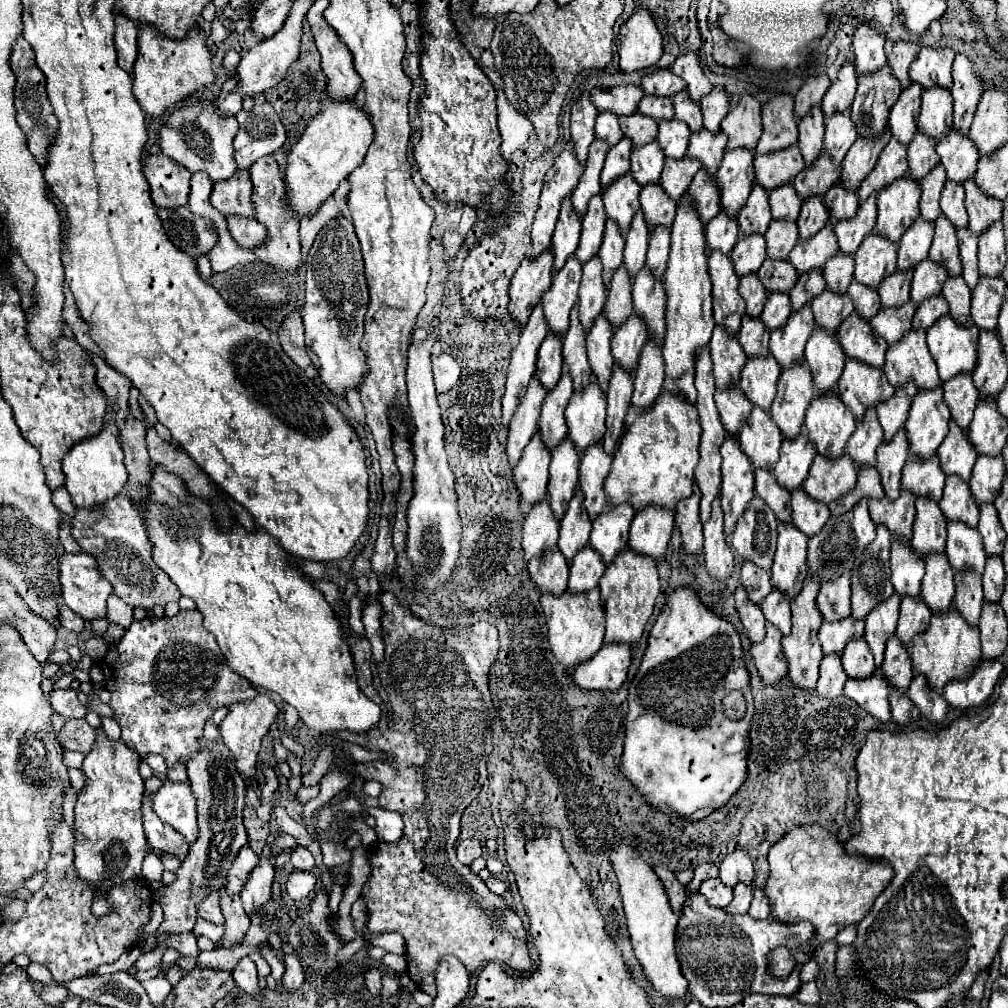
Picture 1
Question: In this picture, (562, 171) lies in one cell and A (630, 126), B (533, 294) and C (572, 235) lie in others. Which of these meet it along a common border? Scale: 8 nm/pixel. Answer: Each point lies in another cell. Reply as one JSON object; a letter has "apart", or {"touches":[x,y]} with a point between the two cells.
{"A":"apart","B":{"touches":[537,257]},"C":{"touches":[556,223]}}

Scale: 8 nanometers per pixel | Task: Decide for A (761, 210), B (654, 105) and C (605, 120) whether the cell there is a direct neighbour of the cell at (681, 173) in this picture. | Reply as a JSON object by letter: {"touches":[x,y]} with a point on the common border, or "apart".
{"A":"apart","B":"apart","C":"apart"}

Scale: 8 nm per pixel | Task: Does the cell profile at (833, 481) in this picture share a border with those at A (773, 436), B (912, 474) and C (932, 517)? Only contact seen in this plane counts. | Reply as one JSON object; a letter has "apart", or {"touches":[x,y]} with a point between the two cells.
{"A":"apart","B":"apart","C":"apart"}

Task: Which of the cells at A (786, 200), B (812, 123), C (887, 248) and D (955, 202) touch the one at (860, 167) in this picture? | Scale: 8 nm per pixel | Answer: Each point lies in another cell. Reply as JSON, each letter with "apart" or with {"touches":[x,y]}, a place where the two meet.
{"A":"apart","B":"apart","C":"apart","D":"apart"}

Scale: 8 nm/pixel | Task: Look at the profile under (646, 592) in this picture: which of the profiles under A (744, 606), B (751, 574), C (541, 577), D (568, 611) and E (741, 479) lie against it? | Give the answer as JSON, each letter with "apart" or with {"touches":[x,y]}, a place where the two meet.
{"A":"apart","B":"apart","C":"apart","D":{"touches":[604,614]},"E":"apart"}

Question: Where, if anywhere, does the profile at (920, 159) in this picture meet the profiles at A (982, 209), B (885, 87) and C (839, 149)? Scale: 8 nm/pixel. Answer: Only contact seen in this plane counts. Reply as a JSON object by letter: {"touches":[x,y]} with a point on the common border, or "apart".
{"A":"apart","B":"apart","C":"apart"}

